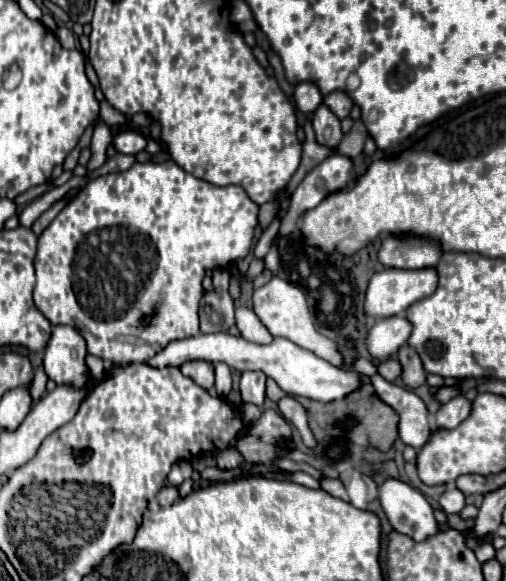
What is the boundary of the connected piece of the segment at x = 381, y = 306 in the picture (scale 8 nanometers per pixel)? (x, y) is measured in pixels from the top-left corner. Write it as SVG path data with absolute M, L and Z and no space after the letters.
M385 268L383 272L375 272L369 280L367 288L367 300L365 300L365 312L369 316L381 318L381 316L401 316L407 312L411 304L417 300L431 296L435 288L439 286L439 274L435 268L421 268L421 270L399 270L399 268Z

